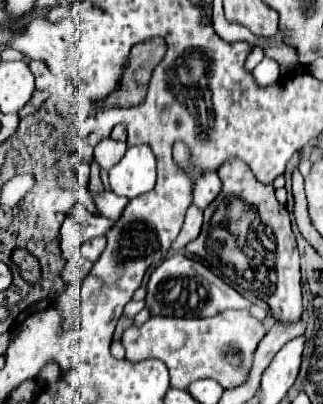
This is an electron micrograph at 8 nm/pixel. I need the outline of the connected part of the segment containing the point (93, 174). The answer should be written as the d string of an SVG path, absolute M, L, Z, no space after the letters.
M95 160L90 164L89 190L91 190L91 196L93 196L97 190L103 190L103 184L101 184L100 179L100 167Z

